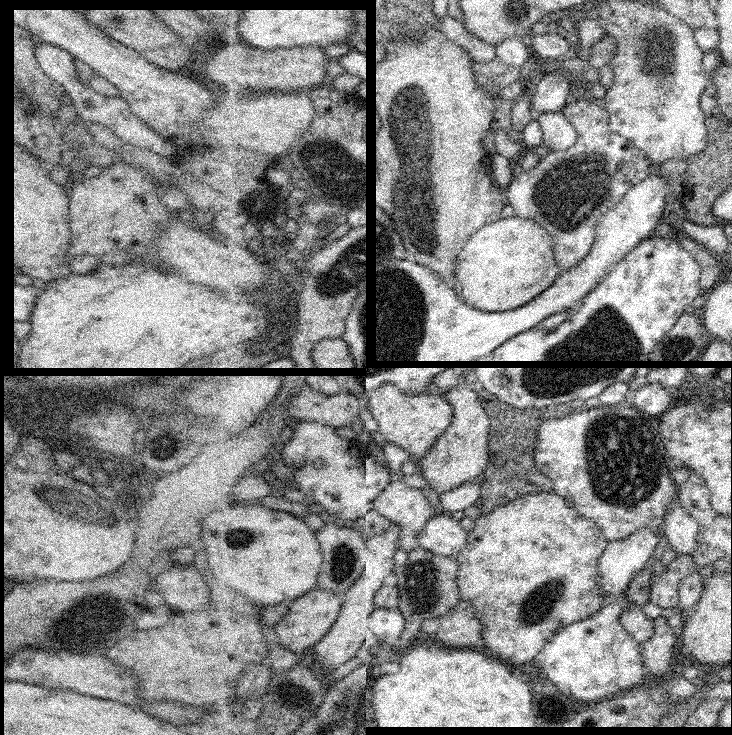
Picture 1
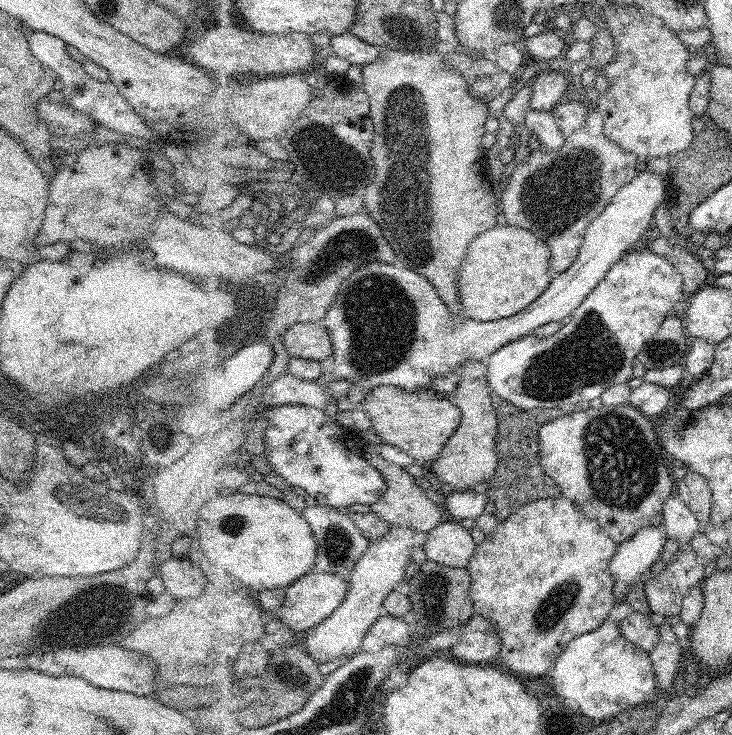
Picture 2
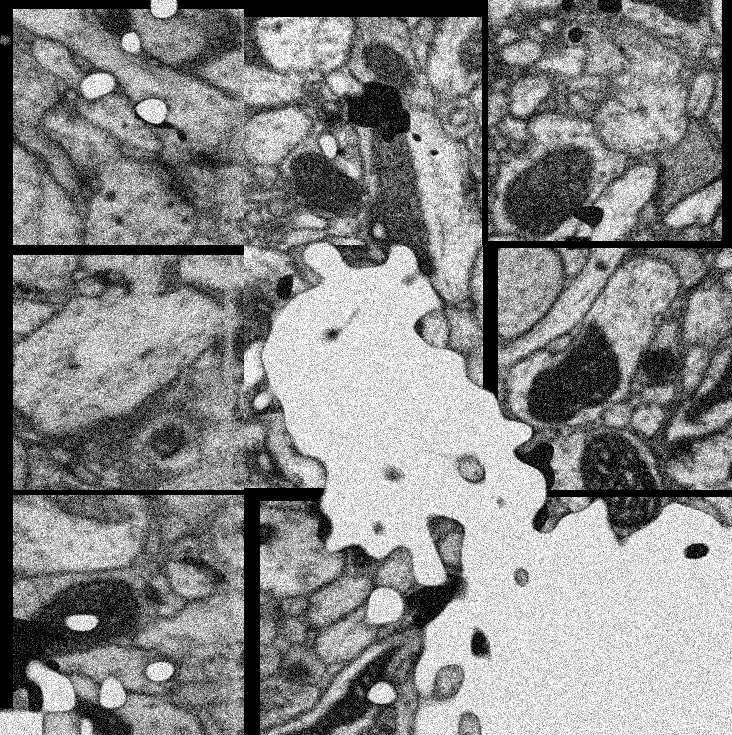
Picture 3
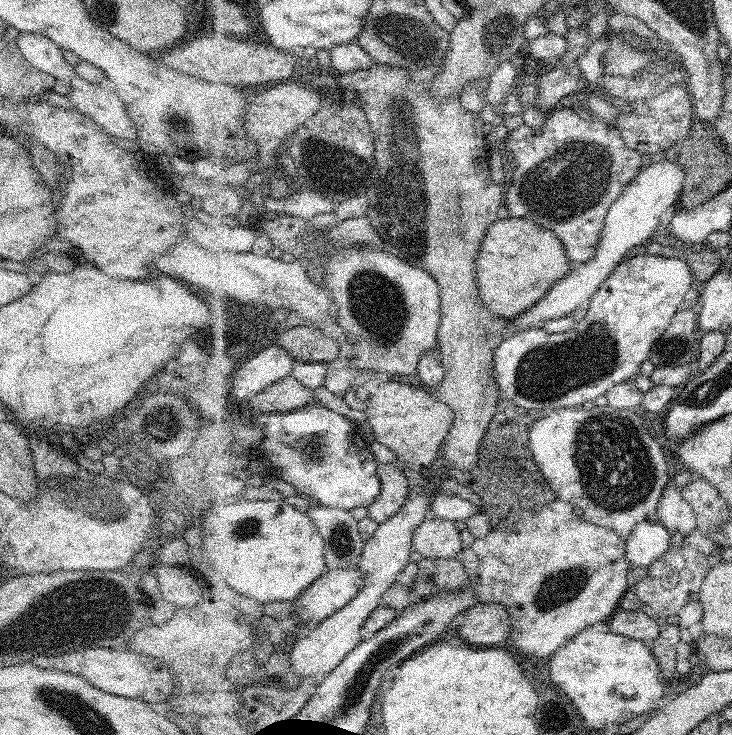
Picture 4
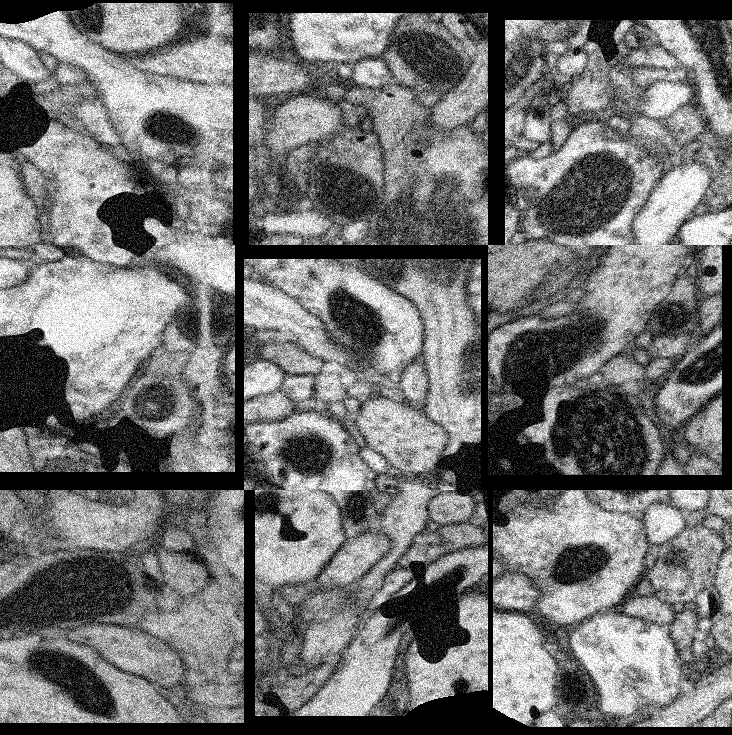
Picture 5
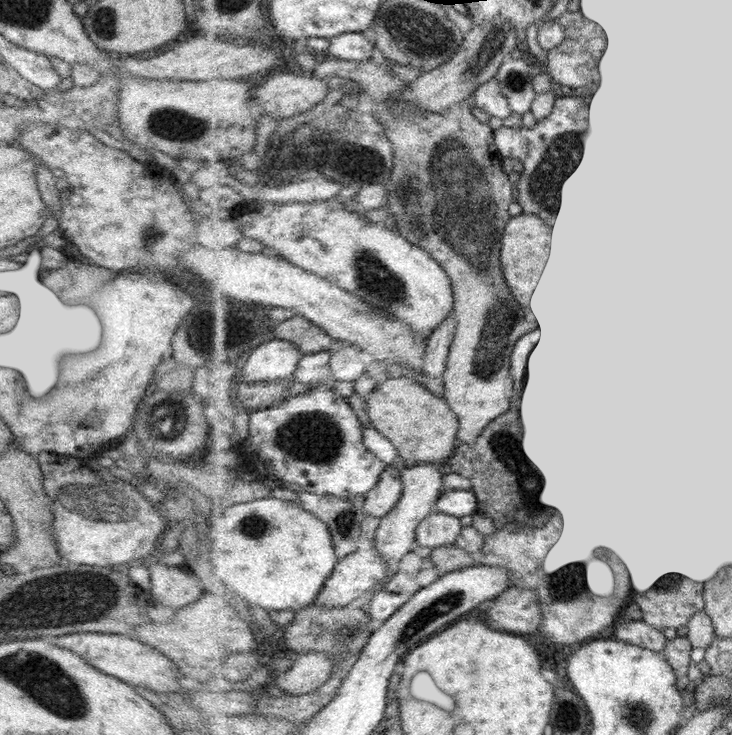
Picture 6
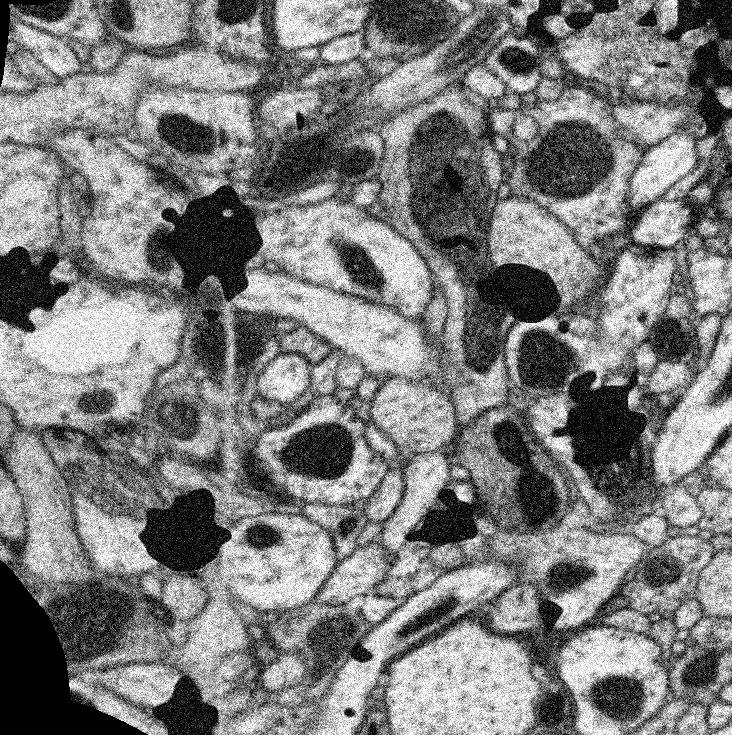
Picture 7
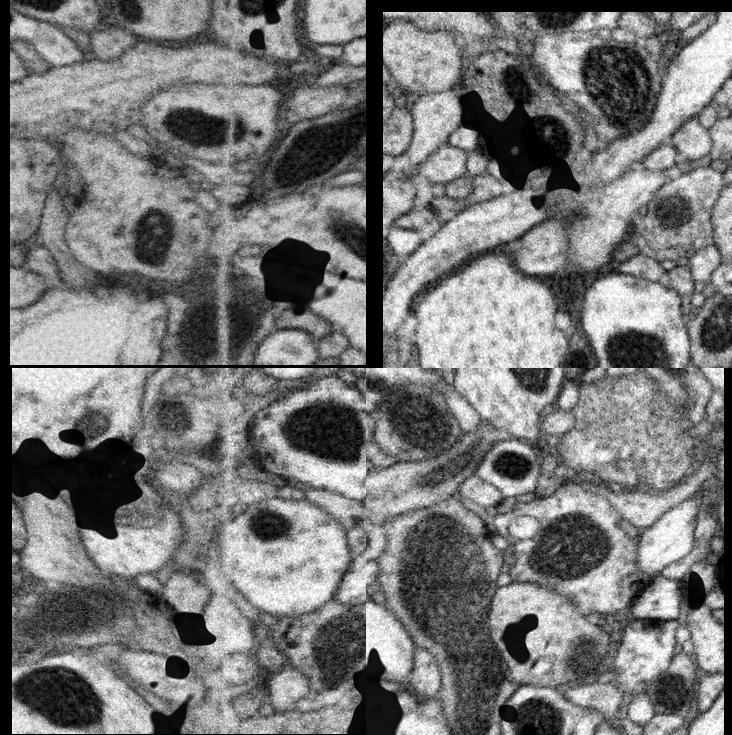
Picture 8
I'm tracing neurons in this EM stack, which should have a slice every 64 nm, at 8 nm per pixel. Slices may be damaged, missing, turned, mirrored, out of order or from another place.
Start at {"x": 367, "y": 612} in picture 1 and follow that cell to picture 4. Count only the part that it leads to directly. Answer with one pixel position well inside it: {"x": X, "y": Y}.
{"x": 386, "y": 555}

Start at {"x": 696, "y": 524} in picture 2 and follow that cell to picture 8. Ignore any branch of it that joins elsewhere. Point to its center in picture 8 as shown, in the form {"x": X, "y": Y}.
{"x": 693, "y": 140}

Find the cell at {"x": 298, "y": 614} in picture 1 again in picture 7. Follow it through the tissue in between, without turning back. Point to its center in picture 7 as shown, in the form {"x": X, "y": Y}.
{"x": 359, "y": 575}

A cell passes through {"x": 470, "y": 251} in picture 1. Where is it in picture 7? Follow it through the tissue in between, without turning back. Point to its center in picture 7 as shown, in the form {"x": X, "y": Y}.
{"x": 523, "y": 242}

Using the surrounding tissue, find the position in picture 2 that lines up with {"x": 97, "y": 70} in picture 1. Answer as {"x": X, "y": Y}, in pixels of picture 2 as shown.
{"x": 89, "y": 56}

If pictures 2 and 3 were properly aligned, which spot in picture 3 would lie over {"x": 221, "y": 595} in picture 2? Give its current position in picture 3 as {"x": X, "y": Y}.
{"x": 234, "y": 595}

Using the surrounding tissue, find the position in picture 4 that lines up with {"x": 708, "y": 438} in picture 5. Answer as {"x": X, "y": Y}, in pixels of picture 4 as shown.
{"x": 709, "y": 461}

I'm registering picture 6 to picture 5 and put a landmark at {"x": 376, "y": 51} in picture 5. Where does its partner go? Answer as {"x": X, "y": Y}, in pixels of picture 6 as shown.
{"x": 356, "y": 24}

